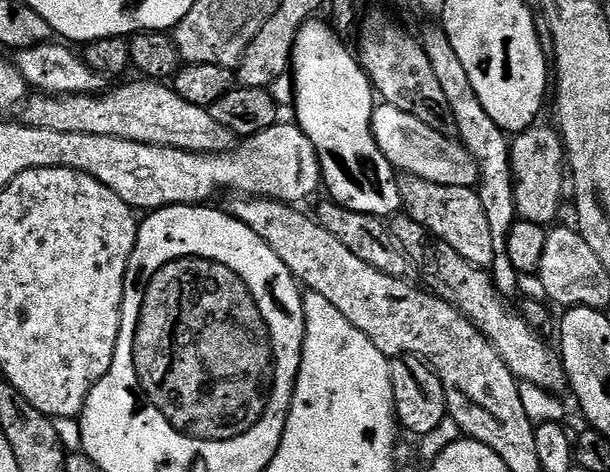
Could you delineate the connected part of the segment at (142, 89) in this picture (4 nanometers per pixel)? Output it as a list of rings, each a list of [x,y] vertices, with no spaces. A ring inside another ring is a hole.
[[[135,78],[122,88],[105,90],[95,96],[29,95],[23,105],[23,123],[42,130],[62,130],[66,134],[98,134],[122,138],[139,144],[162,146],[187,152],[228,152],[237,143],[237,136],[208,113],[180,98],[172,86],[147,78]]]

